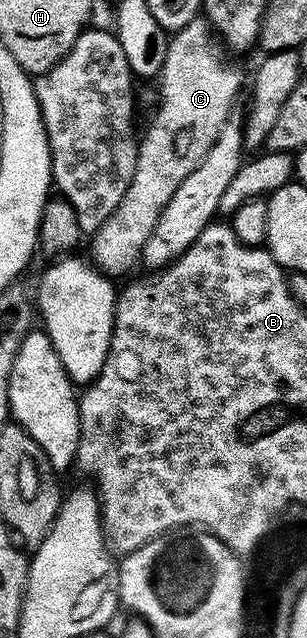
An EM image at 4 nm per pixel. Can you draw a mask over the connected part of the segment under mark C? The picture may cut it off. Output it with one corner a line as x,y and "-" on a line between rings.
204,18
192,20
178,31
171,33
166,50
166,62
162,62
162,70
158,77
160,105
157,106
148,129
145,132
143,129
139,137
134,178
130,178
130,186
126,186
126,194
122,202
118,202
114,214
110,214
110,218
106,218
106,222
102,222
100,229
90,236
91,263
109,278
124,276
136,263
138,265
141,263
146,238
154,234
154,226
158,226
158,218
162,210
166,210
166,202
174,198
174,190
178,190
178,186
186,182
187,176
194,174
194,170
204,161
206,154
210,154
210,146
214,146
222,126
228,117
233,115
232,103
240,92
240,72
224,61
224,56
220,53
216,42
218,43
218,40
214,35
214,28

